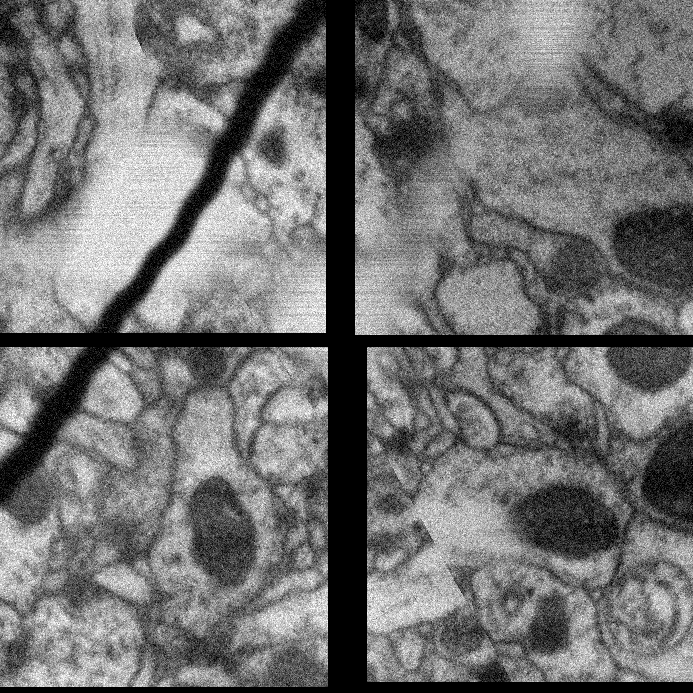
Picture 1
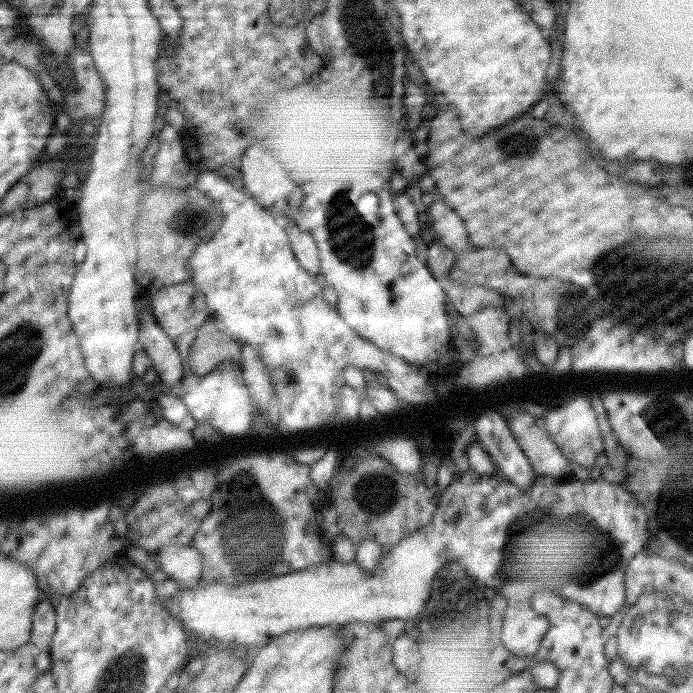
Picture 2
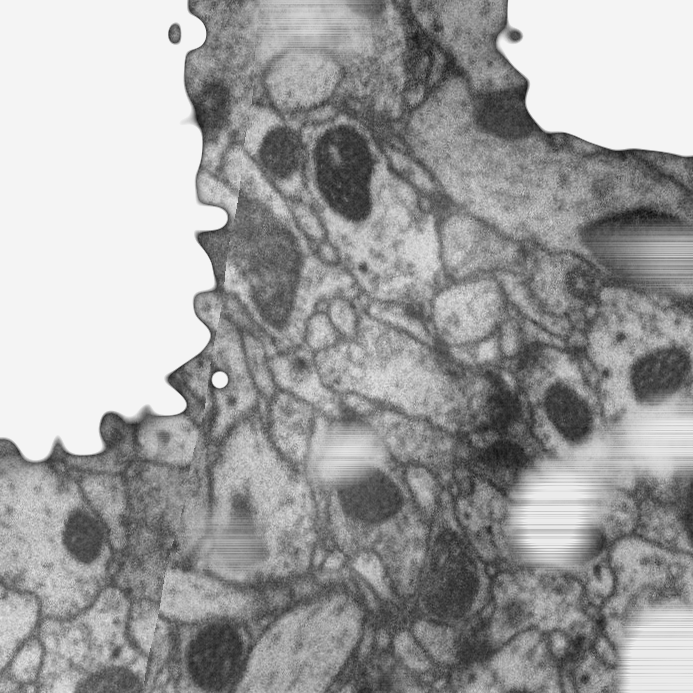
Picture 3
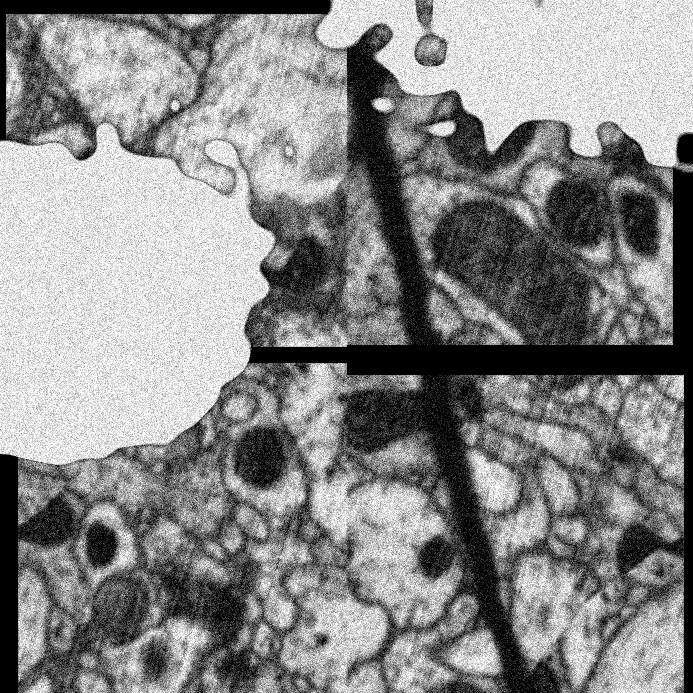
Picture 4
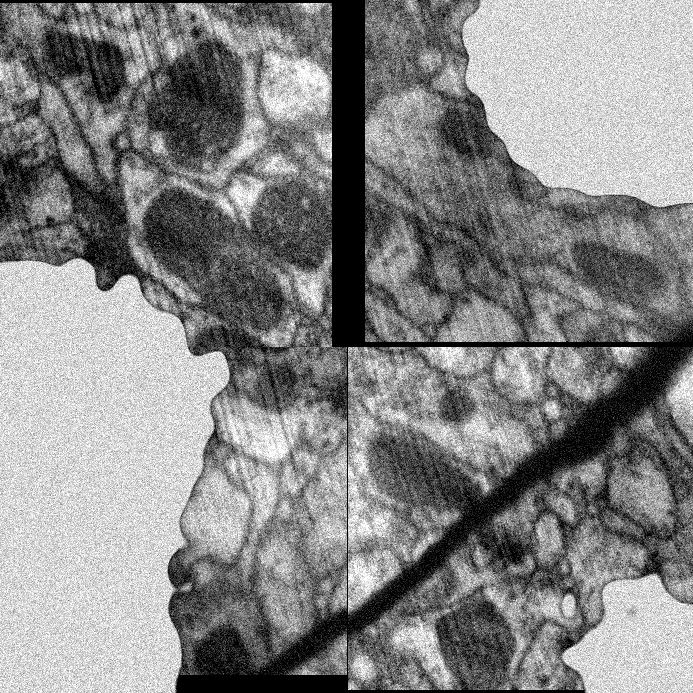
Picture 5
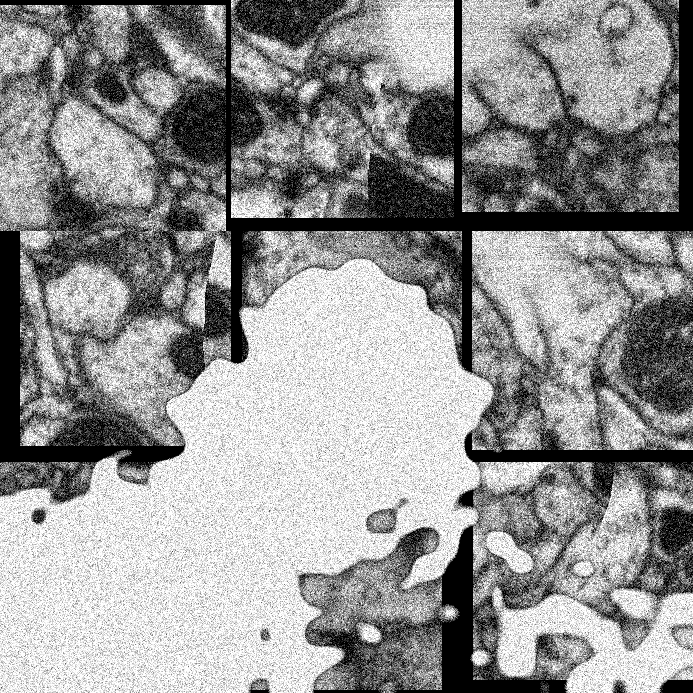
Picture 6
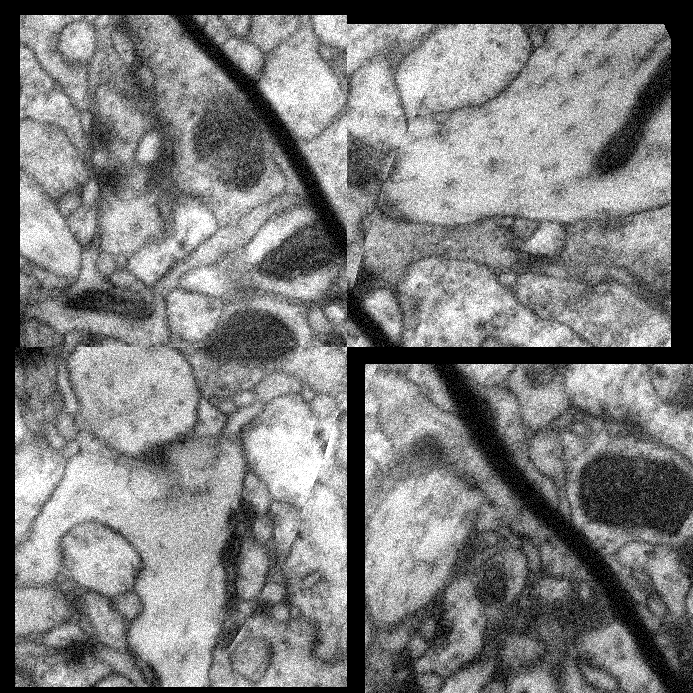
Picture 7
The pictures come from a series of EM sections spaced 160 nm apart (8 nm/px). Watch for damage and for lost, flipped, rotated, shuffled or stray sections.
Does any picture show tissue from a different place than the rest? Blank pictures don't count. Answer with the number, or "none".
none

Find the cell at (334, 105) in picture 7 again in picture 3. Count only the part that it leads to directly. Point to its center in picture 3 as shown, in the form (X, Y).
(300, 80)

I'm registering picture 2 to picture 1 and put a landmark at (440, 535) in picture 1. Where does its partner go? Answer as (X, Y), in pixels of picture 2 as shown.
(448, 564)

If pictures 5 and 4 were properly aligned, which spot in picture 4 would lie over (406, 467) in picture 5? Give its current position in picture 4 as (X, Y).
(39, 496)

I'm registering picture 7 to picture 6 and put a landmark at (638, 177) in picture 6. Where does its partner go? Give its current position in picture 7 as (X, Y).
(209, 640)

